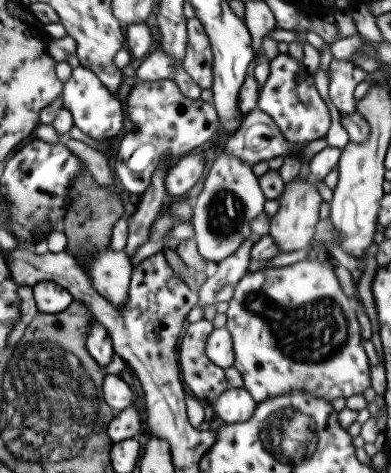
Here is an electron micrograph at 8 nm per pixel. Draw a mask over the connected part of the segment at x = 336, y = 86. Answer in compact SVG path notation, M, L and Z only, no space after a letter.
M332 59L330 75L328 75L330 83L328 97L338 109L341 117L357 111L354 91L356 86L368 76L367 72L349 60Z

